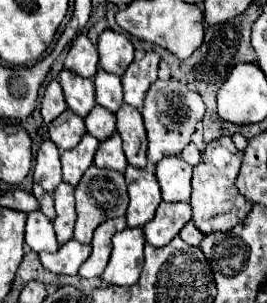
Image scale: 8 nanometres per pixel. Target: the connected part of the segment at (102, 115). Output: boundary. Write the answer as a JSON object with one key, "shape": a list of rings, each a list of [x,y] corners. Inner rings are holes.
{"shape":[[[95,105],[91,113],[85,117],[85,125],[87,125],[89,135],[93,135],[99,141],[105,141],[107,137],[115,133],[115,115],[107,111],[105,107]]]}

